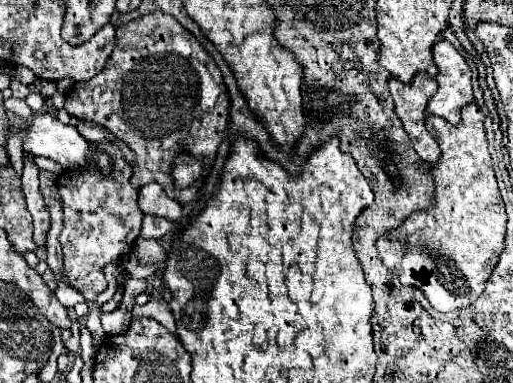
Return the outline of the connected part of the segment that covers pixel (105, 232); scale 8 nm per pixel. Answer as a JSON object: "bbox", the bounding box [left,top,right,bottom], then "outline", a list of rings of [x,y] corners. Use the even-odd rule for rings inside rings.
{"bbox":[58,142,144,300],"outline":[[[102,142],[92,144],[112,156],[114,170],[110,176],[102,176],[92,164],[82,172],[64,172],[58,178],[58,192],[62,196],[64,208],[64,230],[60,234],[60,244],[64,252],[64,272],[72,286],[78,288],[86,300],[94,300],[102,290],[106,290],[106,280],[102,274],[104,264],[118,260],[132,250],[140,234],[140,224],[144,212],[138,206],[138,190],[130,186],[132,168],[124,162],[122,152],[116,144]]]}

